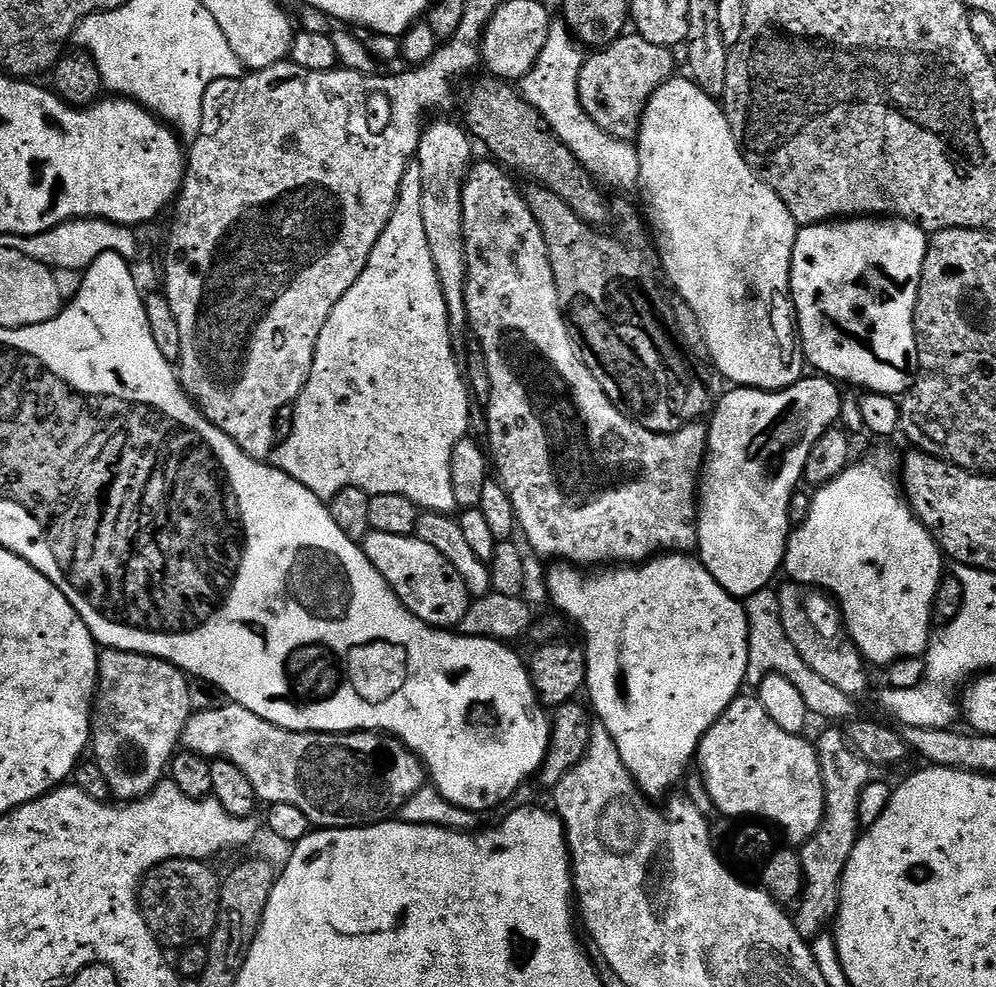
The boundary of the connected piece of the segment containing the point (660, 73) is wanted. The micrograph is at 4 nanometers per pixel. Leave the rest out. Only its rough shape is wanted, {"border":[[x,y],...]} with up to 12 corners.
{"border":[[625,34],[593,51],[582,108],[635,141],[649,98],[673,79],[669,49]]}

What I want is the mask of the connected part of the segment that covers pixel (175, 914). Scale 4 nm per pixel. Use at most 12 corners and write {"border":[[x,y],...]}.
{"border":[[200,858],[164,860],[140,881],[157,940],[211,937],[221,877]]}

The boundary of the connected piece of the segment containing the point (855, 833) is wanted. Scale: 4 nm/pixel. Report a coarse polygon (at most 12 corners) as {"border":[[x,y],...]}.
{"border":[[839,727],[815,741],[824,820],[799,849],[805,938],[840,911],[870,766]]}

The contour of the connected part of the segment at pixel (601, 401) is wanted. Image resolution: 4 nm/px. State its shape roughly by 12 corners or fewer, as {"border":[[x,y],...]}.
{"border":[[462,190],[466,310],[519,531],[573,566],[697,547],[708,424],[590,374],[525,193]]}

